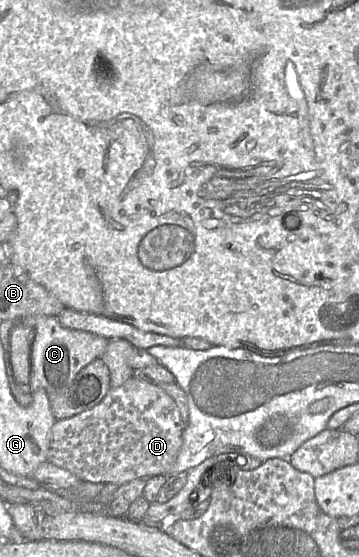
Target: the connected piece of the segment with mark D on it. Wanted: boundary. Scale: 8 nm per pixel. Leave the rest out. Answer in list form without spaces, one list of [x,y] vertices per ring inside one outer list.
[[[133,376],[123,385],[111,388],[103,400],[90,410],[74,415],[67,419],[56,420],[51,429],[51,442],[48,451],[47,461],[68,470],[77,476],[81,481],[88,481],[93,483],[103,484],[126,484],[134,479],[148,479],[155,475],[168,474],[175,464],[179,451],[182,446],[182,433],[184,430],[184,423],[181,417],[179,408],[175,401],[158,385],[147,382],[138,376]]]

